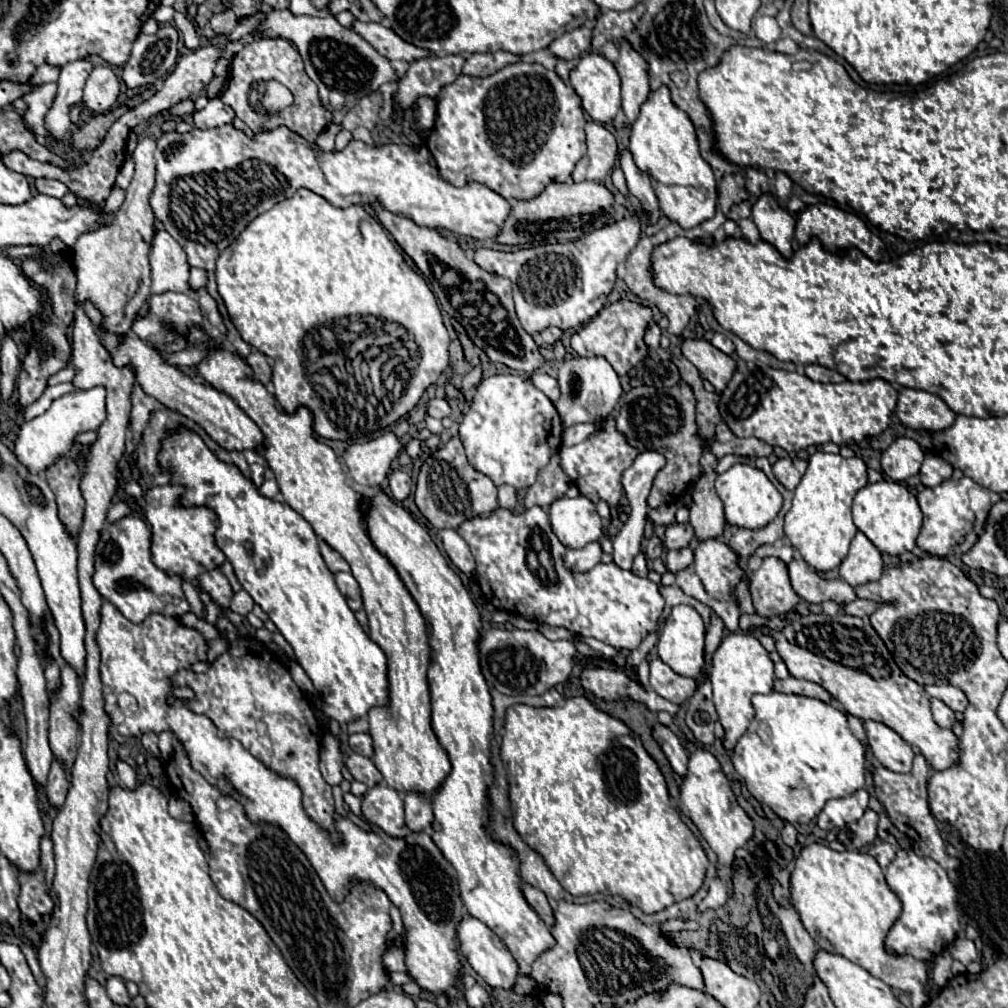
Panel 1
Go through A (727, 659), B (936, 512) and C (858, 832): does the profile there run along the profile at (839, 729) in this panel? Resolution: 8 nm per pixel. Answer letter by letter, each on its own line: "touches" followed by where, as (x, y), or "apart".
A: touches (751, 719)
B: apart
C: apart

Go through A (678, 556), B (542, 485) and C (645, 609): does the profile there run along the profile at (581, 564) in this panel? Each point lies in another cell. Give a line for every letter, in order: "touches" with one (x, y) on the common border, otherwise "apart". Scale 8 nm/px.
A: apart
B: apart
C: touches (574, 570)

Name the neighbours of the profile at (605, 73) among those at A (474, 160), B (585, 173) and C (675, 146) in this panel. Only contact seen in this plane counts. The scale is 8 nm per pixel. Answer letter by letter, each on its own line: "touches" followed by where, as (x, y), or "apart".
A: touches (579, 97)
B: touches (598, 122)
C: apart

